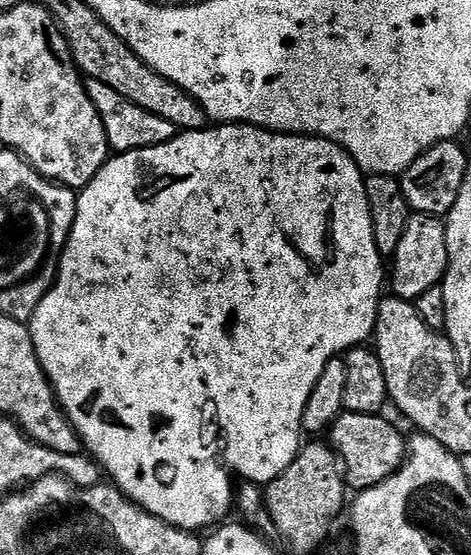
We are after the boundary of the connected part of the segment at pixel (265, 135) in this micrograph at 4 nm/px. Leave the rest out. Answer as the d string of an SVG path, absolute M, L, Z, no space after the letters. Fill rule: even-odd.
M212 124L202 130L186 130L177 133L169 142L158 144L154 148L131 150L125 154L116 154L109 157L108 163L100 169L98 176L90 180L90 184L79 191L77 200L77 219L74 220L73 230L68 233L68 242L59 252L56 282L42 296L42 304L38 304L38 312L34 312L30 323L34 352L42 364L45 376L52 385L52 391L60 401L64 414L72 421L73 428L84 441L84 450L96 459L101 471L110 477L111 485L122 491L136 506L142 507L146 512L158 516L166 524L176 526L180 530L193 532L207 531L217 524L223 523L228 509L234 506L234 486L232 490L232 474L237 474L244 482L267 484L274 481L296 459L302 449L302 416L306 412L306 400L310 400L310 392L314 392L314 384L318 384L318 376L326 369L331 358L339 358L345 352L363 347L376 333L378 308L382 295L386 290L386 262L378 252L378 244L374 244L374 228L370 216L370 204L366 200L364 187L365 175L360 171L355 160L338 144L325 138L314 138L303 134L276 134L272 130L263 130L257 126L243 124Z

